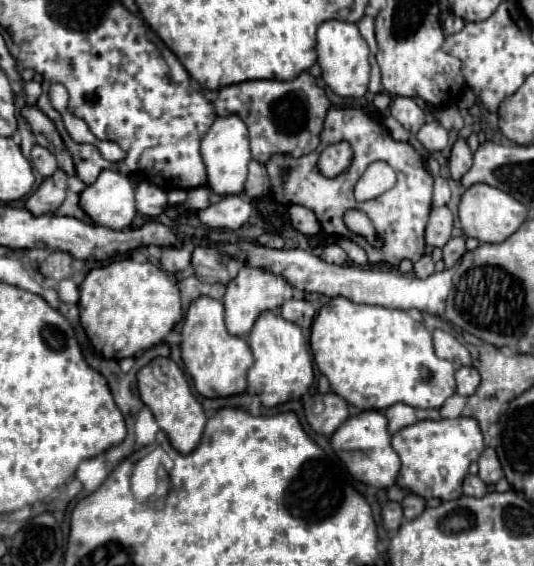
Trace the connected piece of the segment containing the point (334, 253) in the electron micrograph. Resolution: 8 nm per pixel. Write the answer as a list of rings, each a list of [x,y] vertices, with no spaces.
[[[332,244],[332,246],[326,246],[324,248],[324,252],[322,252],[322,256],[320,256],[324,262],[330,262],[330,264],[344,264],[346,262],[346,252],[340,248],[340,246],[336,246],[336,244]]]

